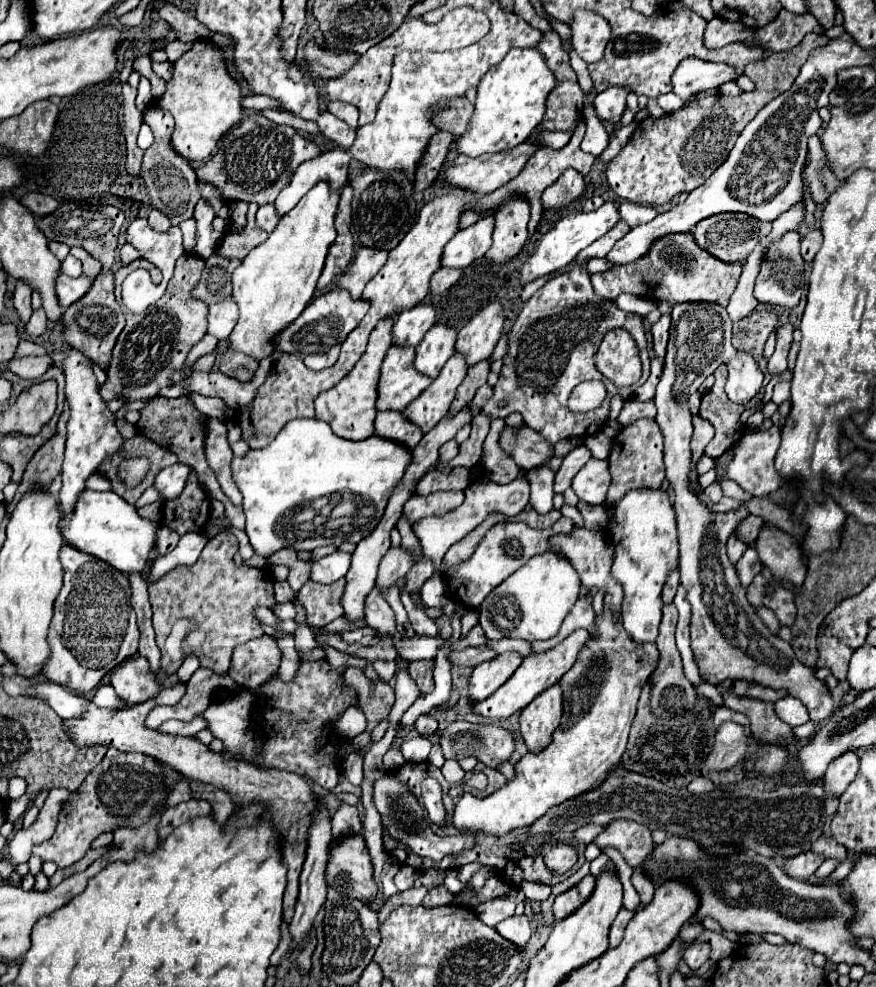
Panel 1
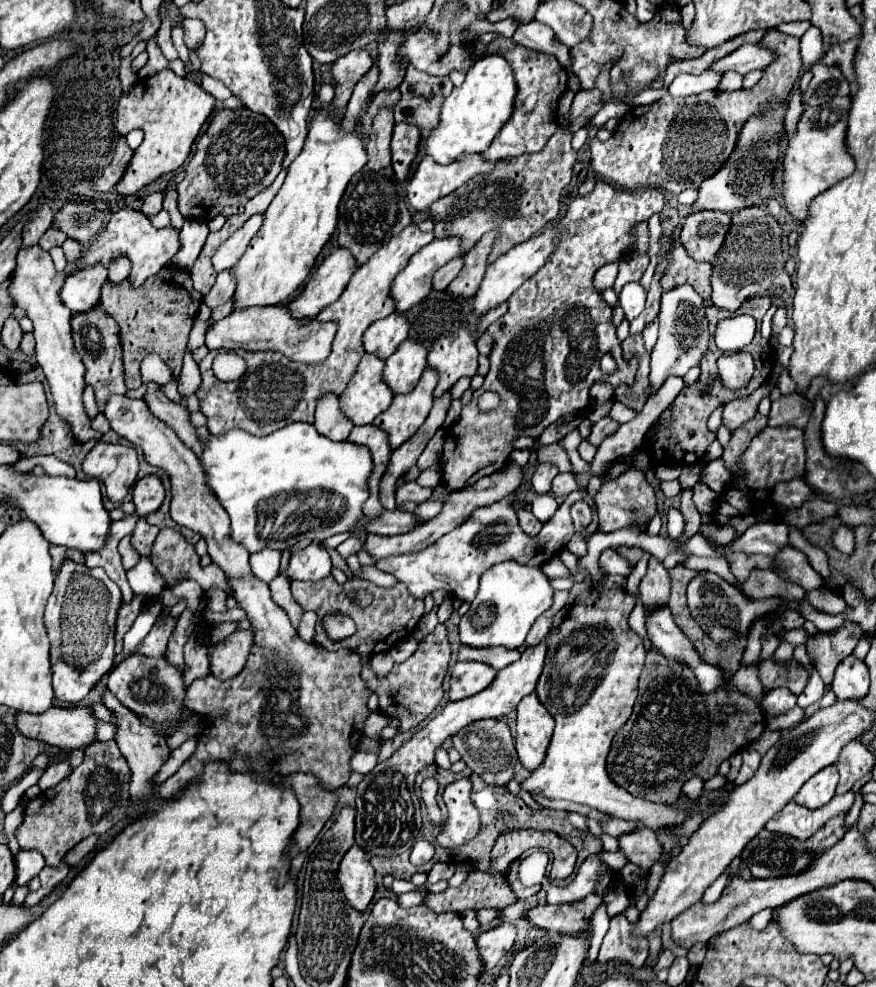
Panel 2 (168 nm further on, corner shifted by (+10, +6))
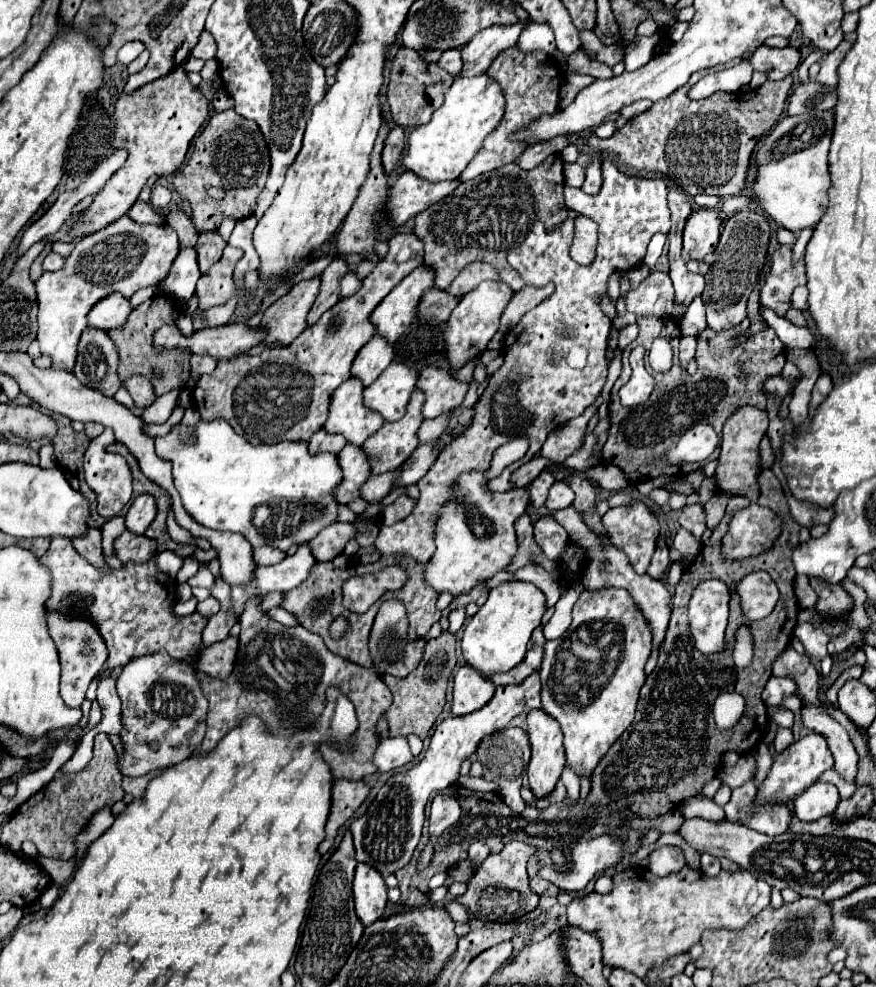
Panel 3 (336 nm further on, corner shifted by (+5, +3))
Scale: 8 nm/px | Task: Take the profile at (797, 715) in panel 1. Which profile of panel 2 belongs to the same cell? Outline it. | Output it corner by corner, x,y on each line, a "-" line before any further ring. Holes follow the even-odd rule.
778,687
778,689
772,689
764,695
764,699
760,701
760,709
764,711
766,717
778,717
784,711
792,709
796,705
796,699
798,697
794,693
790,693
784,687

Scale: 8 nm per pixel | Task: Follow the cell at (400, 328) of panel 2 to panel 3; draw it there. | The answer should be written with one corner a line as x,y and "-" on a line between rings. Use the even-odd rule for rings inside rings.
373,336
353,360
351,376
359,378
363,386
369,386
391,364
393,356
395,356
393,346
389,346
389,342
385,342
381,336

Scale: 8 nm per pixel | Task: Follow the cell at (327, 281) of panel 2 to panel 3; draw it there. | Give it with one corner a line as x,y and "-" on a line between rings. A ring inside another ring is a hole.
319,276
303,280
291,288
285,298
279,298
263,312
261,328
265,330
265,344
279,342
281,346
289,346
303,330
305,318
319,290

